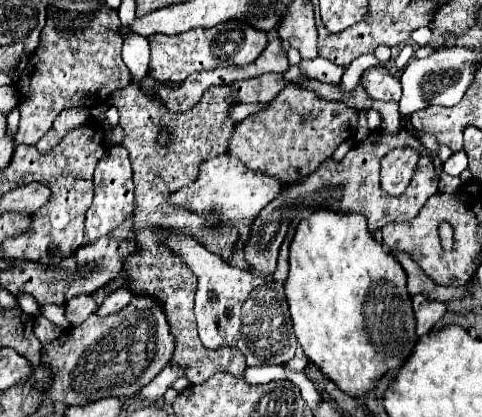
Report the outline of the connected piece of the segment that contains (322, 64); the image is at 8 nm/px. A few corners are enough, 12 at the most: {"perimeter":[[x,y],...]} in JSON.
{"perimeter":[[326,58],[302,60],[300,70],[308,78],[338,84],[342,66]]}

